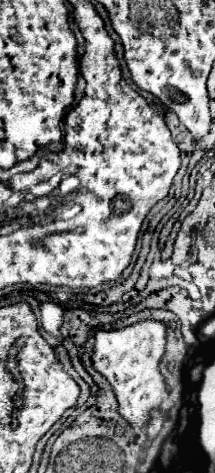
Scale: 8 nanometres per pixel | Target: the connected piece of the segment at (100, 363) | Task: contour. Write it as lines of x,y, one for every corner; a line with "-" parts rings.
146,320
122,330
98,330
94,348
94,368
112,384
118,398
118,412
134,426
144,428
148,424
148,412
159,411
168,396
167,385
160,374
158,362
166,346
166,326
162,322

